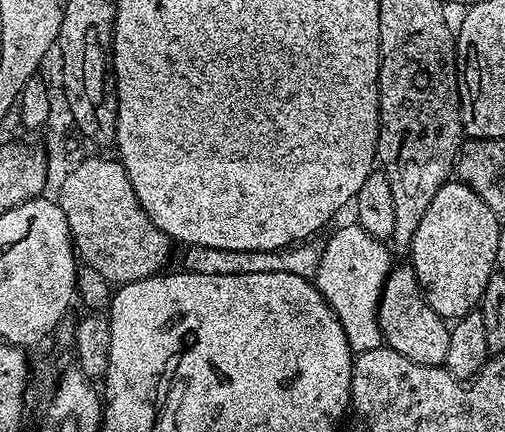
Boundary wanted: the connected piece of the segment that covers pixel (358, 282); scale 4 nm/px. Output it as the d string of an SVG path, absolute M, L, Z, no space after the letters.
M357 223L350 224L341 226L327 242L322 242L313 284L337 315L352 354L356 354L373 351L384 344L377 310L383 280L393 268L393 253L384 242L369 235Z

